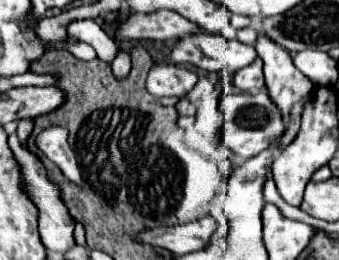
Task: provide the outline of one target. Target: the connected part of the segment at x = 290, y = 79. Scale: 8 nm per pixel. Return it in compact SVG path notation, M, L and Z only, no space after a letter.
M261 34L257 38L255 50L263 60L267 92L273 98L275 106L281 110L285 130L287 130L293 104L303 100L313 90L313 82L309 82L309 78L305 78L305 74L301 74L293 66L291 54L279 44L271 42L267 36Z

